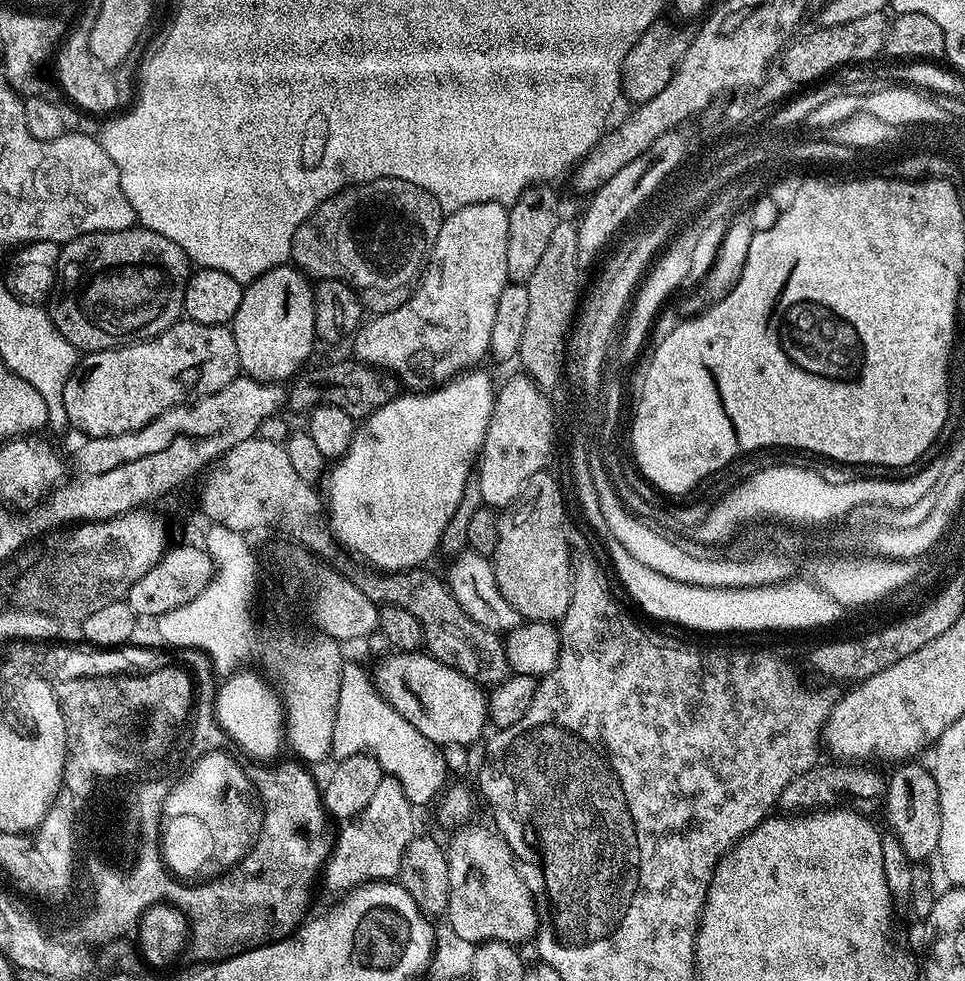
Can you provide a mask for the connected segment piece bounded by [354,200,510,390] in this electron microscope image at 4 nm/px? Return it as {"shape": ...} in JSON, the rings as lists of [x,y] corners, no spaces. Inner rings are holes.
{"shape":[[[493,200],[462,206],[457,212],[447,213],[440,221],[438,238],[432,243],[428,263],[420,273],[420,282],[411,298],[402,302],[398,310],[373,315],[372,321],[369,319],[355,333],[355,359],[391,372],[408,390],[431,390],[479,365],[476,363],[489,355],[498,298],[510,283],[506,270],[506,234],[510,234],[508,208]]]}

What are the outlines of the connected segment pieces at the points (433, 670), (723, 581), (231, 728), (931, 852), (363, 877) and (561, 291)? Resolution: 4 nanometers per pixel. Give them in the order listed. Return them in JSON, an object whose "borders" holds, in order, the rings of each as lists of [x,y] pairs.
{"borders":[[[[393,651],[374,668],[374,683],[382,698],[418,730],[426,734],[430,742],[441,746],[471,746],[490,724],[488,698],[485,689],[466,674],[446,666],[429,656],[427,651]]],[[[616,496],[612,500],[602,500],[598,505],[602,512],[602,518],[606,518],[606,526],[610,526],[610,534],[623,546],[633,558],[638,558],[642,566],[650,566],[658,574],[670,578],[674,582],[682,582],[690,586],[702,586],[703,588],[754,588],[764,585],[778,585],[789,579],[788,568],[784,565],[785,557],[780,554],[760,554],[750,564],[744,564],[744,568],[736,568],[732,572],[732,564],[716,564],[716,560],[692,560],[692,556],[684,556],[680,552],[680,542],[669,538],[663,533],[652,533],[648,528],[636,524],[632,516],[627,512],[620,512],[620,504],[616,504]]],[[[237,670],[219,685],[216,694],[216,720],[224,735],[244,752],[249,752],[256,762],[272,762],[277,759],[280,747],[286,744],[286,709],[271,683],[267,684],[256,672]]],[[[904,762],[892,777],[887,777],[886,787],[882,792],[884,800],[884,820],[888,823],[887,831],[901,843],[902,850],[912,862],[928,862],[937,855],[938,834],[942,834],[942,810],[938,806],[938,782],[934,782],[931,767],[924,768],[917,762]]],[[[392,776],[378,782],[378,791],[370,798],[366,810],[347,821],[331,845],[331,855],[322,871],[322,884],[328,892],[347,894],[361,884],[373,880],[392,880],[399,877],[402,854],[417,835],[414,805],[408,801],[402,786]]],[[[561,222],[560,225],[554,229],[554,235],[550,238],[550,243],[546,245],[546,250],[542,253],[542,259],[538,262],[538,267],[534,269],[534,274],[530,274],[530,278],[527,280],[526,285],[529,290],[529,310],[526,313],[526,326],[525,329],[522,330],[522,340],[521,346],[518,353],[518,363],[520,362],[521,366],[524,368],[523,371],[531,378],[531,380],[535,381],[535,383],[543,383],[543,384],[552,384],[552,380],[556,378],[557,368],[560,366],[560,349],[566,345],[566,341],[569,339],[570,329],[573,327],[574,322],[572,322],[572,315],[578,312],[578,301],[582,296],[582,288],[580,292],[580,274],[582,274],[582,267],[578,264],[577,261],[577,249],[580,245],[578,242],[578,232],[579,227],[575,223],[568,224],[568,222]]]]}

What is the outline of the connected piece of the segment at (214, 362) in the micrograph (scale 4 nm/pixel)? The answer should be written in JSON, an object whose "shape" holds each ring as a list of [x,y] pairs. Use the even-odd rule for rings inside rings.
{"shape":[[[181,318],[175,324],[171,324],[165,332],[153,336],[151,340],[137,340],[120,345],[119,348],[103,348],[100,352],[89,352],[79,361],[78,367],[72,371],[70,378],[66,378],[66,390],[62,390],[62,402],[66,406],[66,418],[69,425],[88,438],[97,436],[121,436],[127,432],[138,430],[142,426],[149,424],[154,418],[158,418],[166,410],[177,408],[179,404],[187,404],[193,400],[200,399],[201,396],[209,396],[226,386],[241,375],[240,363],[238,362],[238,346],[234,346],[231,327],[223,324],[199,324],[187,318]]]}

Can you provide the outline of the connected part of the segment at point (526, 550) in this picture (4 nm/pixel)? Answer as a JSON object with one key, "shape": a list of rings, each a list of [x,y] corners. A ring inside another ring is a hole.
{"shape":[[[546,475],[531,476],[524,483],[524,489],[520,491],[518,498],[514,498],[514,502],[499,513],[498,544],[494,546],[494,554],[490,559],[498,582],[498,590],[502,590],[502,598],[506,598],[506,602],[510,602],[514,610],[518,610],[520,617],[528,622],[534,620],[558,622],[566,614],[572,597],[572,548],[570,543],[568,544],[568,528],[564,525],[566,511],[561,506],[526,506],[524,510],[524,504],[526,502],[530,504],[528,498],[540,500],[544,496],[546,500],[548,498],[554,500],[552,504],[556,504],[556,500],[564,499],[560,491],[554,492],[554,488],[548,488],[546,492],[542,480],[546,480]]]}

